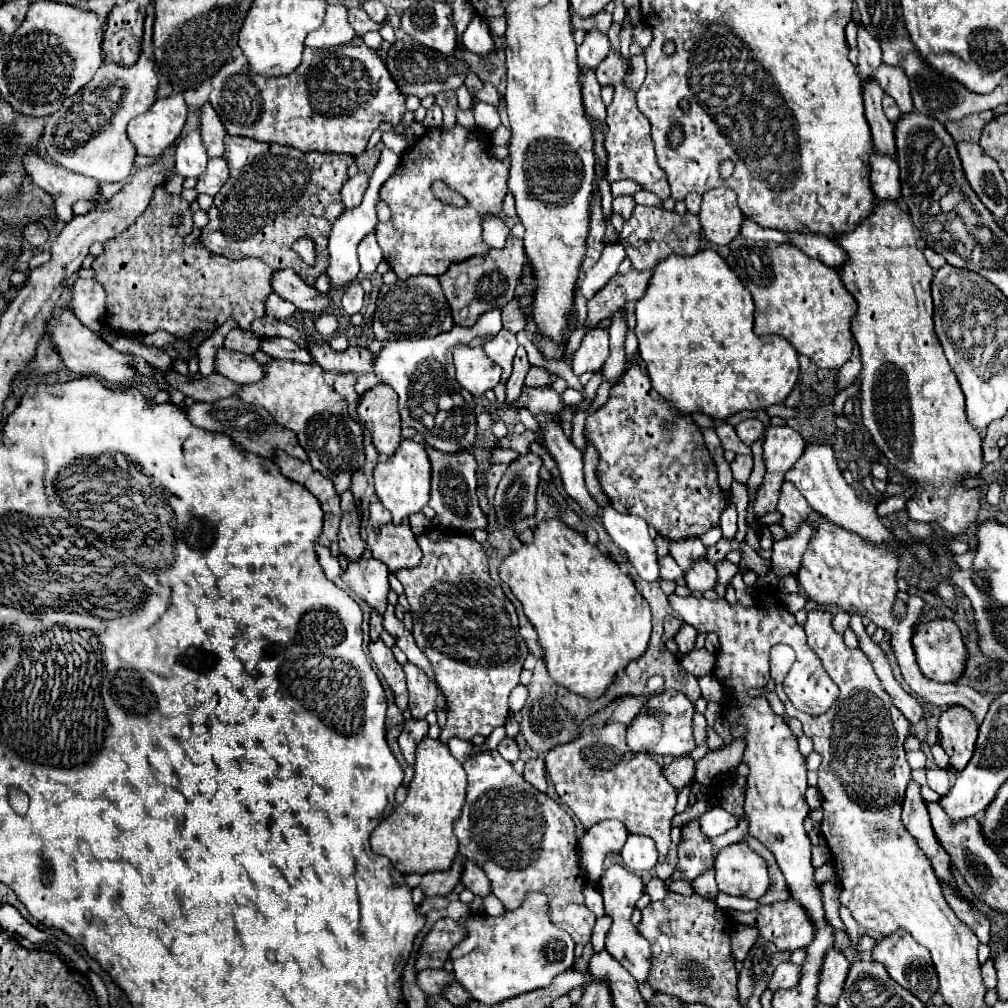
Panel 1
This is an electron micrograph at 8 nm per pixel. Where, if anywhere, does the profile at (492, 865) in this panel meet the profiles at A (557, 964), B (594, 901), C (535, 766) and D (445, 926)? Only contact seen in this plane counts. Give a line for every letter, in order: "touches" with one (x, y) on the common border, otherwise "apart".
A: touches (549, 911)
B: touches (584, 901)
C: touches (533, 785)
D: apart

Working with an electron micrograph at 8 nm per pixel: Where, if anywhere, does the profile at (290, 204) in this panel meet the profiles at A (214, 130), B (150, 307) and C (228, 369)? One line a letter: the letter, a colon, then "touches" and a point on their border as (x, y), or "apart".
A: touches (224, 145)
B: touches (234, 259)
C: apart

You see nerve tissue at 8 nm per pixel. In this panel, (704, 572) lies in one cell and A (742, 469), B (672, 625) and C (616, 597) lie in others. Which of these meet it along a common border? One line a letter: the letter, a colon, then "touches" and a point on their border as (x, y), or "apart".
A: apart
B: apart
C: apart

